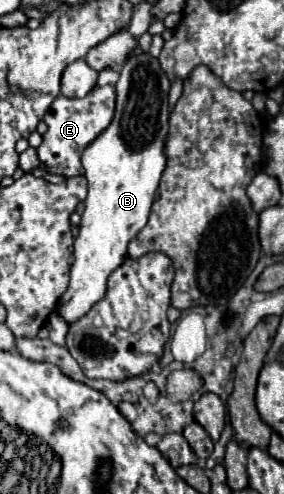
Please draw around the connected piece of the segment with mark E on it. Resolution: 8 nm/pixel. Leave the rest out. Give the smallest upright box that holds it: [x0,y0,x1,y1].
[36,68,118,178]

